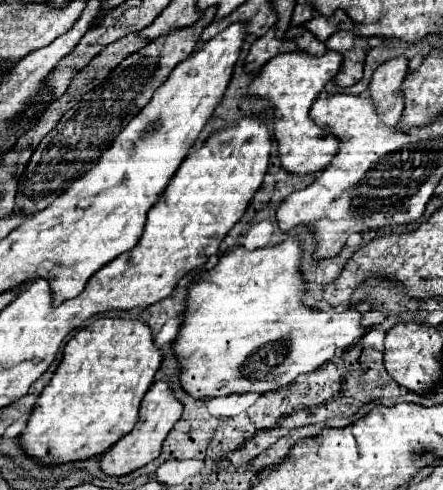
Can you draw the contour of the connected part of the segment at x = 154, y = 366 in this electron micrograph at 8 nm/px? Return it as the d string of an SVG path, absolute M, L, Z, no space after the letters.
M98 319L92 327L80 329L64 347L64 357L44 387L20 433L22 451L42 465L64 465L72 461L92 459L106 453L116 441L130 433L138 421L138 407L150 389L160 367L162 353L152 341L152 331L142 321L132 319Z

